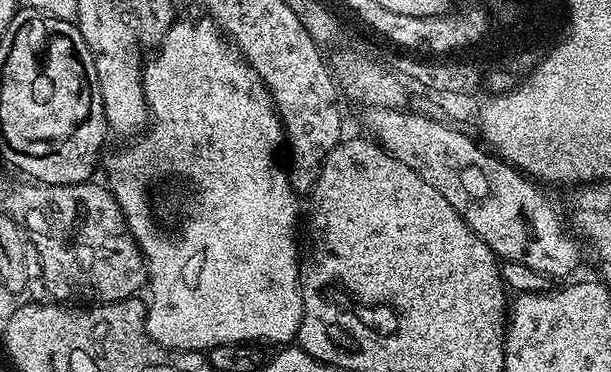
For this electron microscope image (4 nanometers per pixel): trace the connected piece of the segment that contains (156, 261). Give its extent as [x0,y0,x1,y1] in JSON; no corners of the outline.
[106,17,304,353]

